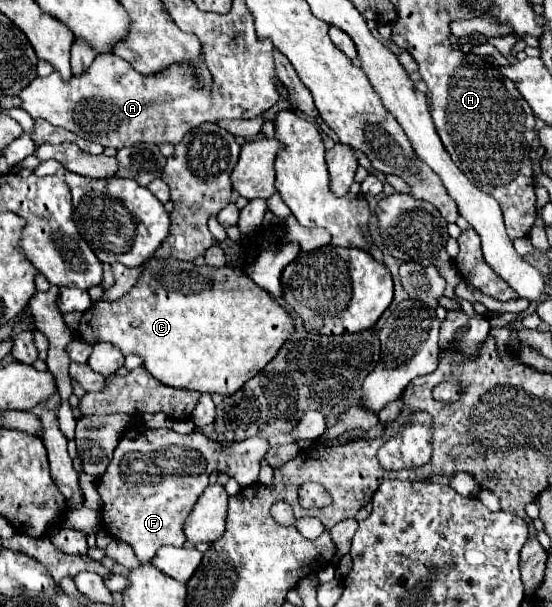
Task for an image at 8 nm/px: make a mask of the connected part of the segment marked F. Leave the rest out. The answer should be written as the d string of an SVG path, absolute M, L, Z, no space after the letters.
M134 424L122 434L114 458L98 484L104 530L112 538L130 544L142 564L150 562L160 546L170 544L180 548L186 544L182 526L194 508L194 502L204 492L208 474L212 470L226 472L236 478L242 488L252 486L258 480L254 464L264 458L266 450L268 440L258 436L222 446L202 432L184 436L174 430L152 430Z

